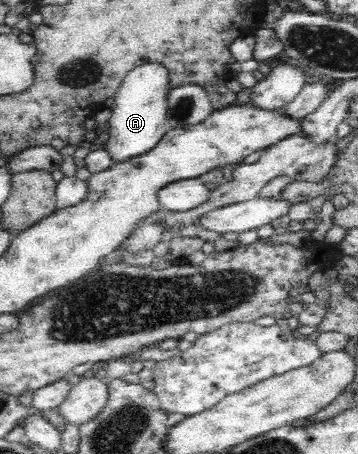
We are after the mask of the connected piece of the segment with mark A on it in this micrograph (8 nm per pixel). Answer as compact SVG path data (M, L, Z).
M161 63L142 64L126 72L121 79L108 104L111 117L108 119L109 138L105 142L105 147L111 151L115 162L153 148L163 133L170 129L167 112L173 85L169 72L167 66Z

